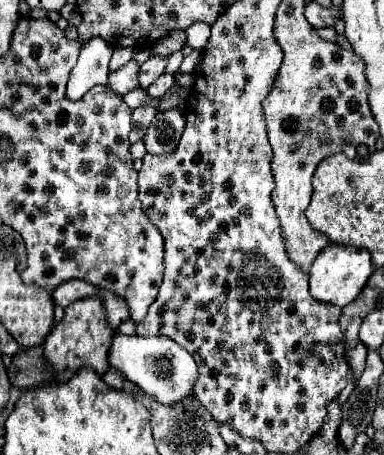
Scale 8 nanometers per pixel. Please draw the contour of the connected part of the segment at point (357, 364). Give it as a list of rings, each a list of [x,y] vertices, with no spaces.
[[[358,344],[358,346],[352,348],[350,354],[348,354],[348,364],[350,364],[350,368],[354,370],[356,376],[358,376],[358,374],[364,370],[364,366],[366,366],[366,354],[368,354],[368,350],[364,348],[364,344]]]

